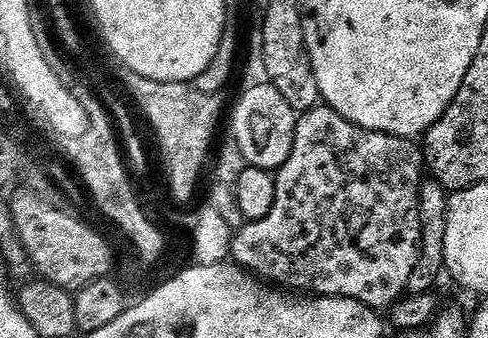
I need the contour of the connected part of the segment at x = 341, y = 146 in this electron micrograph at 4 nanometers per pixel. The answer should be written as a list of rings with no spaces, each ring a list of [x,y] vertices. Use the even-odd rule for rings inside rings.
[[[319,104],[313,110],[307,110],[299,117],[294,133],[292,152],[288,160],[273,175],[274,203],[268,216],[255,222],[247,221],[241,230],[233,235],[228,246],[229,257],[247,272],[253,272],[259,279],[285,288],[290,292],[305,292],[310,296],[323,298],[347,298],[356,300],[368,308],[379,312],[389,311],[390,307],[407,293],[406,285],[412,276],[412,268],[416,268],[418,251],[422,245],[422,229],[420,228],[420,212],[418,197],[424,181],[424,154],[419,143],[413,138],[401,138],[384,132],[376,132],[368,128],[360,128],[352,124],[344,116],[340,116],[331,106]]]

